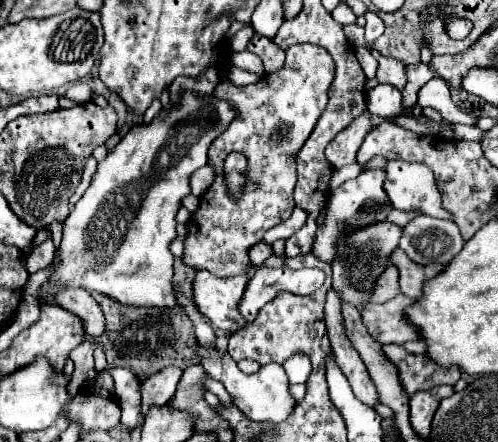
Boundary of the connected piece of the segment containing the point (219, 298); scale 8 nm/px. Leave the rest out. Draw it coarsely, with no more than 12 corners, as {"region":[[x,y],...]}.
{"region":[[199,270],[193,294],[215,328],[245,328],[247,276]]}

